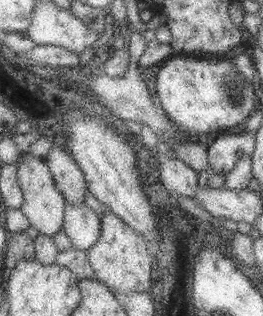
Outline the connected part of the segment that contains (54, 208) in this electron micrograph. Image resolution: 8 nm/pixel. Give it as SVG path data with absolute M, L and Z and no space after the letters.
M27 151L19 165L20 181L26 194L22 209L27 213L27 220L39 233L53 237L64 228L65 198L56 187L50 167L43 157Z

